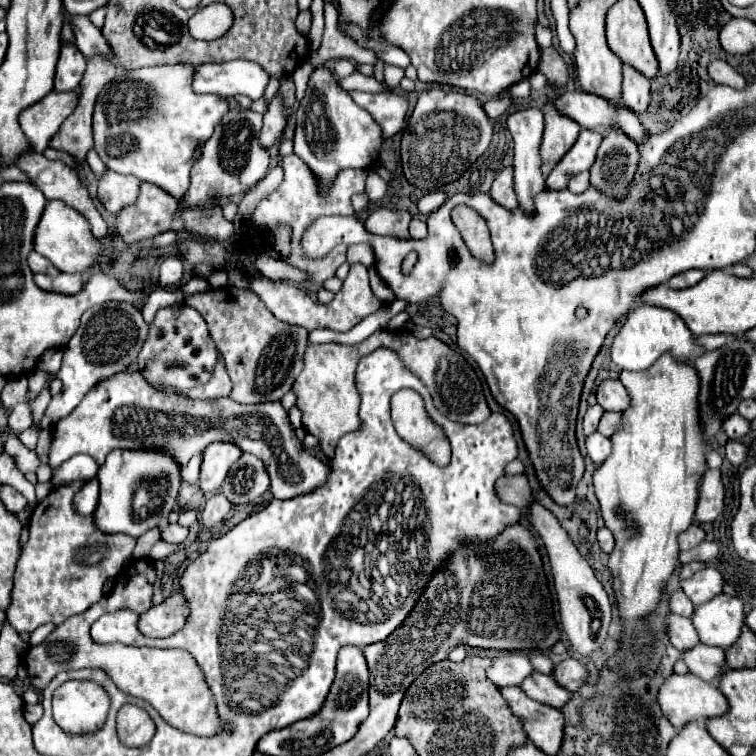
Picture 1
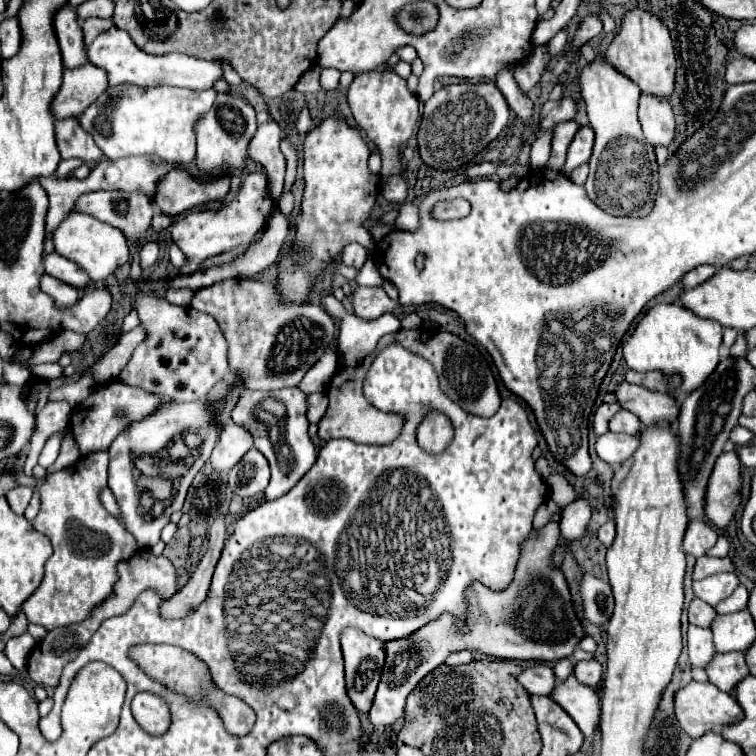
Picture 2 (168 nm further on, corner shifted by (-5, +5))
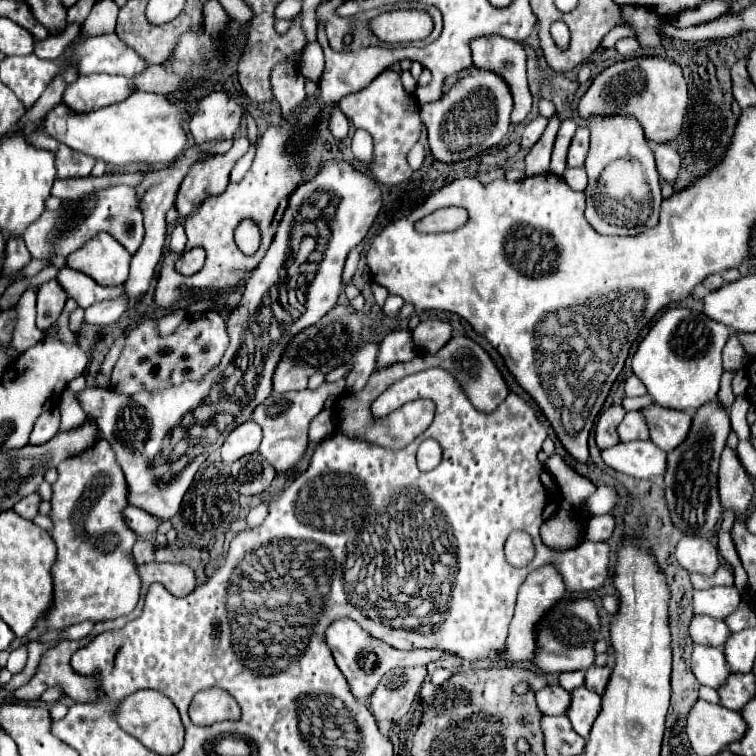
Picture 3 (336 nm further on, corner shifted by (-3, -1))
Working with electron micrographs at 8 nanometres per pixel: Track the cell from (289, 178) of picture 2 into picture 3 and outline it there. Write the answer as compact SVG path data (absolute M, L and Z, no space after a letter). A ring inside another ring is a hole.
M334 103L334 109L328 117L328 129L336 139L344 139L348 135L348 117L340 111L338 103Z

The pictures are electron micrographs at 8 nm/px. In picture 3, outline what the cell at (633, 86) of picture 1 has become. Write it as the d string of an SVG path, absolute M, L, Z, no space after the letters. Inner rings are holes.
M654 143L654 157L656 157L656 167L660 173L660 179L674 183L678 169L680 169L680 157L676 151L676 143Z

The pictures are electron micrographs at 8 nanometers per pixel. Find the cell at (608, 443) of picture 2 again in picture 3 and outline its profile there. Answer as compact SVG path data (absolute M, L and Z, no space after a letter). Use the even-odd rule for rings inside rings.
M628 441L608 447L600 453L602 461L624 475L648 479L662 475L666 469L666 453L652 441Z

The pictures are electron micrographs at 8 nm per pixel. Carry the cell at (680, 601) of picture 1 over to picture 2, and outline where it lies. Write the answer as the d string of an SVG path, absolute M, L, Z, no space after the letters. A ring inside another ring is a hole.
M694 599L688 607L688 619L692 625L710 627L714 623L714 617L716 617L716 609L700 599Z

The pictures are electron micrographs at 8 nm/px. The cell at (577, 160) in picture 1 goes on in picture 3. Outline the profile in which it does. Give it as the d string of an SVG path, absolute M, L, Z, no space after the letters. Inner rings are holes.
M578 127L568 149L568 167L584 167L588 143L590 143L590 131L586 127Z

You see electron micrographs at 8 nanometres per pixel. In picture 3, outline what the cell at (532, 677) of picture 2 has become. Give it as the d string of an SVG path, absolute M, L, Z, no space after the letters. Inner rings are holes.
M546 685L536 691L536 703L544 715L564 715L570 705L570 693L560 685Z

